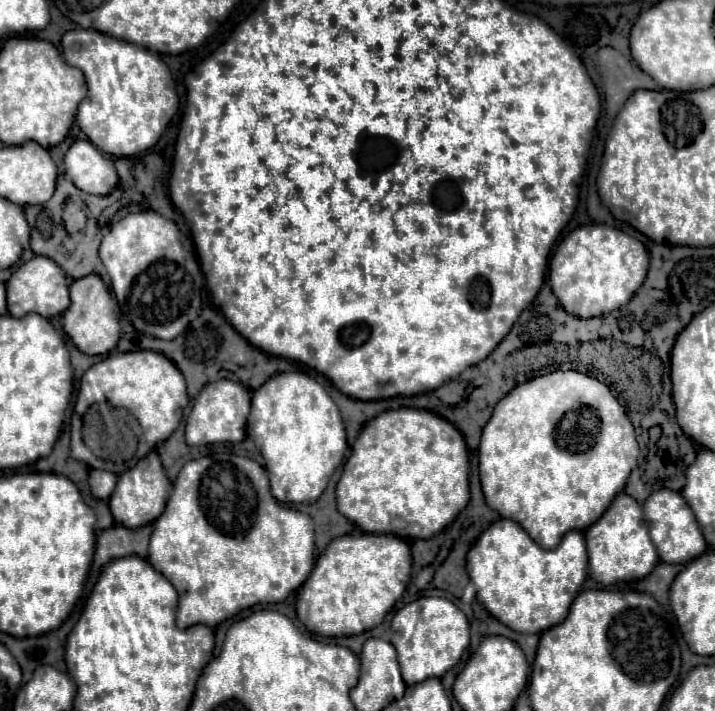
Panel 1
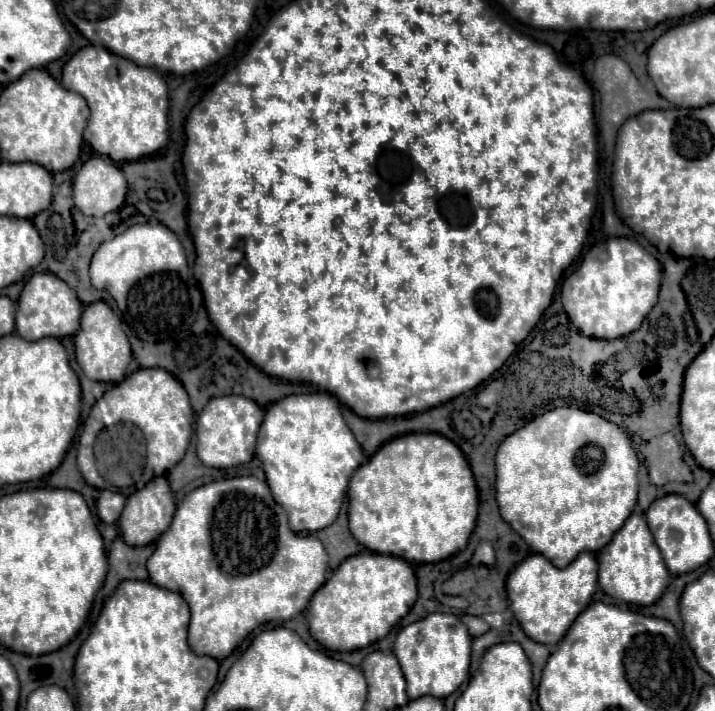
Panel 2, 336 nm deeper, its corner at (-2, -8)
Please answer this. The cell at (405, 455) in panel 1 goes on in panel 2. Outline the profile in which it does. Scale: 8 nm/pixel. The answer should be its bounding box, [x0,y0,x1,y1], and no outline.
[348,432,478,562]

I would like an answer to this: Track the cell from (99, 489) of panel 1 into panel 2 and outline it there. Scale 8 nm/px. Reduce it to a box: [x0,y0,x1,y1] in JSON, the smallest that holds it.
[96,490,126,524]

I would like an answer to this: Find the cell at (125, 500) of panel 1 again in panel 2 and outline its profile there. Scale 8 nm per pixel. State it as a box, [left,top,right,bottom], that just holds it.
[118,476,176,546]

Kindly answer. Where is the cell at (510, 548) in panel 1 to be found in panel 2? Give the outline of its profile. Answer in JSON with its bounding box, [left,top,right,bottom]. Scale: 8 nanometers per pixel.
[506,552,598,644]

